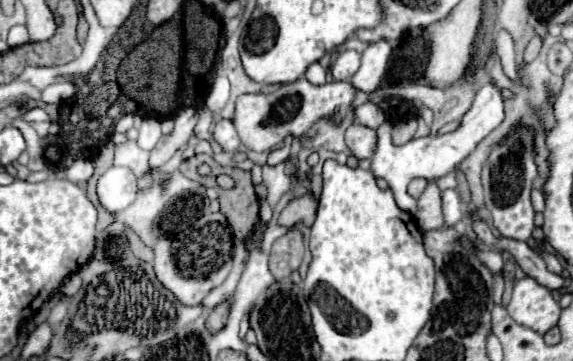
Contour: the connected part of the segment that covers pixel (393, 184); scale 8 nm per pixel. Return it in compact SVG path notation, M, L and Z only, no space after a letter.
M486 82L478 90L478 94L476 94L476 98L472 102L472 108L462 116L460 126L454 132L448 132L448 134L442 134L442 136L412 138L404 146L394 146L392 138L390 138L392 126L390 124L382 124L376 130L378 132L378 148L376 148L376 154L372 156L372 174L376 178L384 178L388 182L388 186L392 188L392 192L394 192L397 205L402 210L414 214L416 211L416 199L410 196L407 191L410 180L414 180L414 178L438 180L438 178L454 172L460 166L460 162L474 152L476 144L486 134L490 134L502 120L504 120L502 94L500 94L500 90L494 84Z

